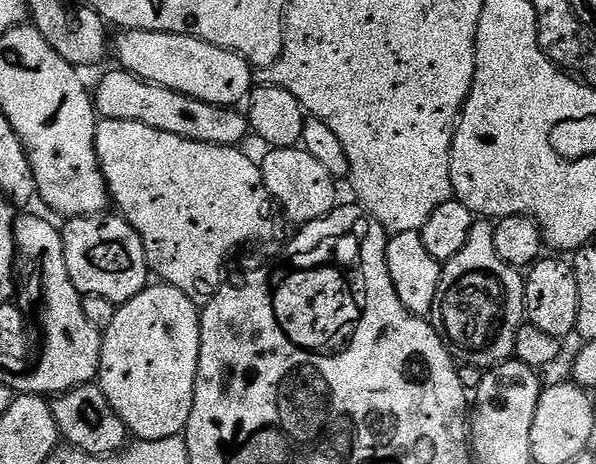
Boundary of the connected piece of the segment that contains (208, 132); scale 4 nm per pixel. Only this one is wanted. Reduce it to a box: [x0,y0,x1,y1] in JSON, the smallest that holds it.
[93,69,249,147]

